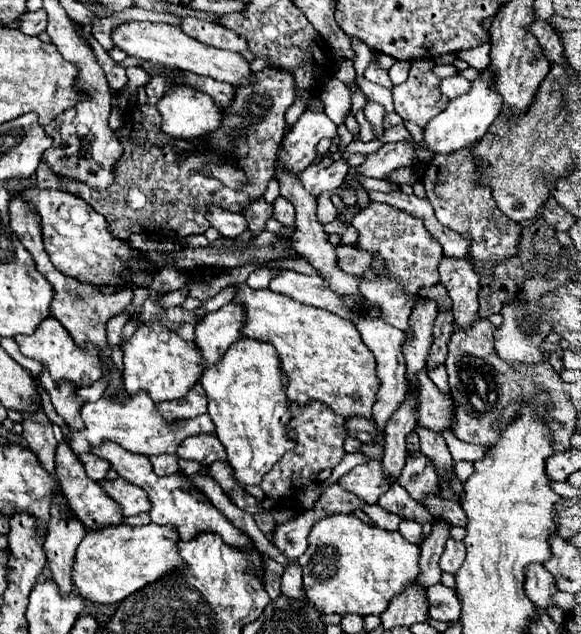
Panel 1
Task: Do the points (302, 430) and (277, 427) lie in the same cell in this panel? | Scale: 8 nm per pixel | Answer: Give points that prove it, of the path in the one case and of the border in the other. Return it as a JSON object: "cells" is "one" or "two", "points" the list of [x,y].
{"cells":"two","points":[[273,467],[285,455],[285,452],[292,450],[296,446],[295,439],[291,435],[291,427],[289,426],[291,417],[290,405]]}

